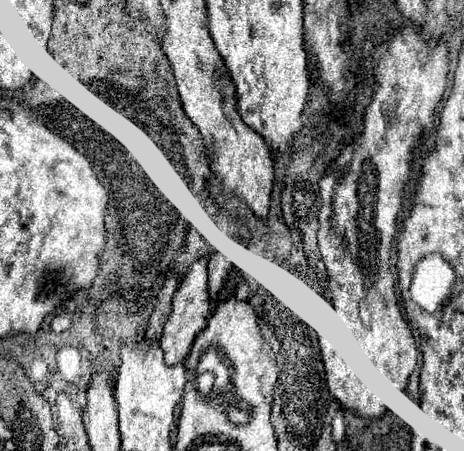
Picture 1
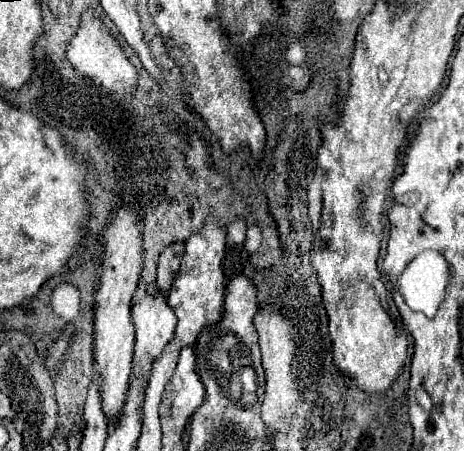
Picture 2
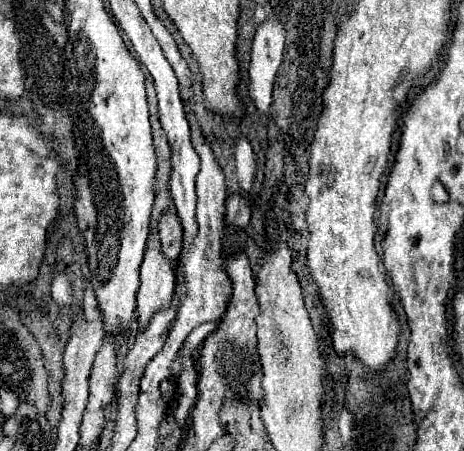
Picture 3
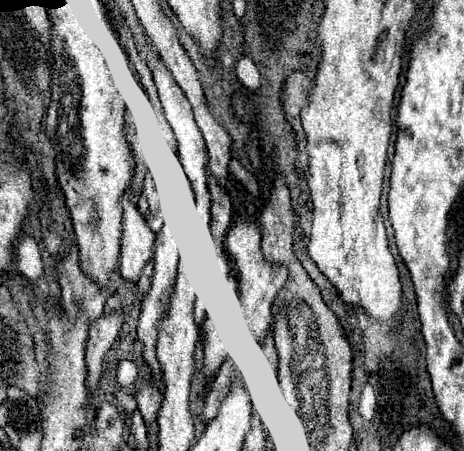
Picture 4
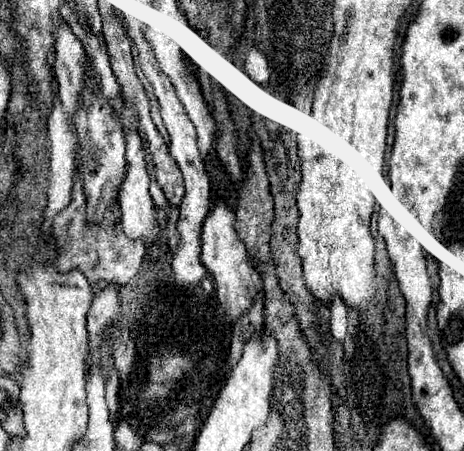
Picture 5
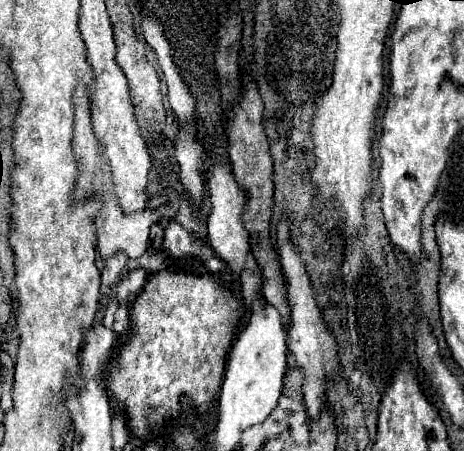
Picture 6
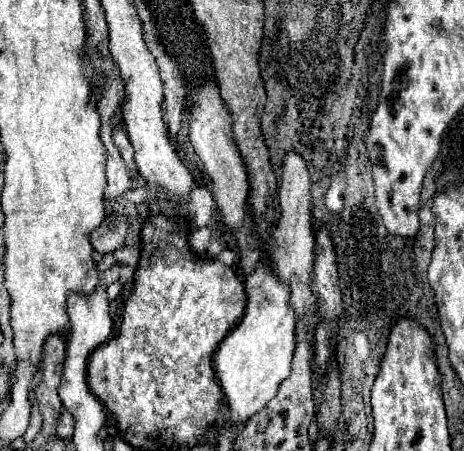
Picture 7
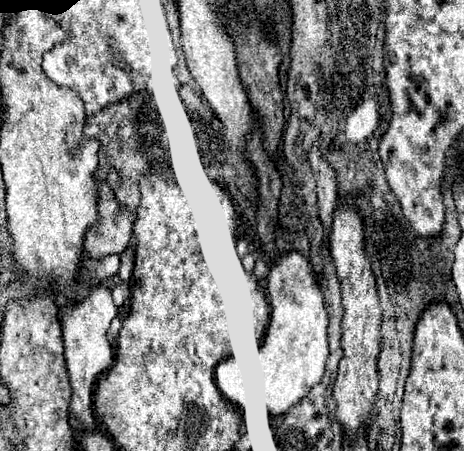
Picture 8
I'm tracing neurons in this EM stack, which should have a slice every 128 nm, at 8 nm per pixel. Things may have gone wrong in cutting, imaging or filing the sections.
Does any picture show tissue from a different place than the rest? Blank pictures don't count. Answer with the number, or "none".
none

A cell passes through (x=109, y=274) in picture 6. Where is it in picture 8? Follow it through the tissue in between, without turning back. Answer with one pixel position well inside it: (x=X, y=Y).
(x=115, y=230)

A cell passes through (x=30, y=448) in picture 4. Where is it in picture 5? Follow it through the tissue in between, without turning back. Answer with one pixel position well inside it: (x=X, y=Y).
(x=2, y=397)

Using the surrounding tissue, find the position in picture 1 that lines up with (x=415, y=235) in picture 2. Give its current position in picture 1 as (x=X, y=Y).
(x=420, y=230)

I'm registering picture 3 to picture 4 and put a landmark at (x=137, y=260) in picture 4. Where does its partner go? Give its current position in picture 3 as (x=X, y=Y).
(x=149, y=256)

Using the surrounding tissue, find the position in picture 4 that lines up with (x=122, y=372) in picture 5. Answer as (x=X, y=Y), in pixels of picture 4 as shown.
(x=125, y=368)

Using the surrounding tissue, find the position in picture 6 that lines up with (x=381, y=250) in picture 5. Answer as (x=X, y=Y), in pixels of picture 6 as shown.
(x=385, y=245)

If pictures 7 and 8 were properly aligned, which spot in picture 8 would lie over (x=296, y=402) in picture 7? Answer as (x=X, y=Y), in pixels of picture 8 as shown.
(x=325, y=418)

